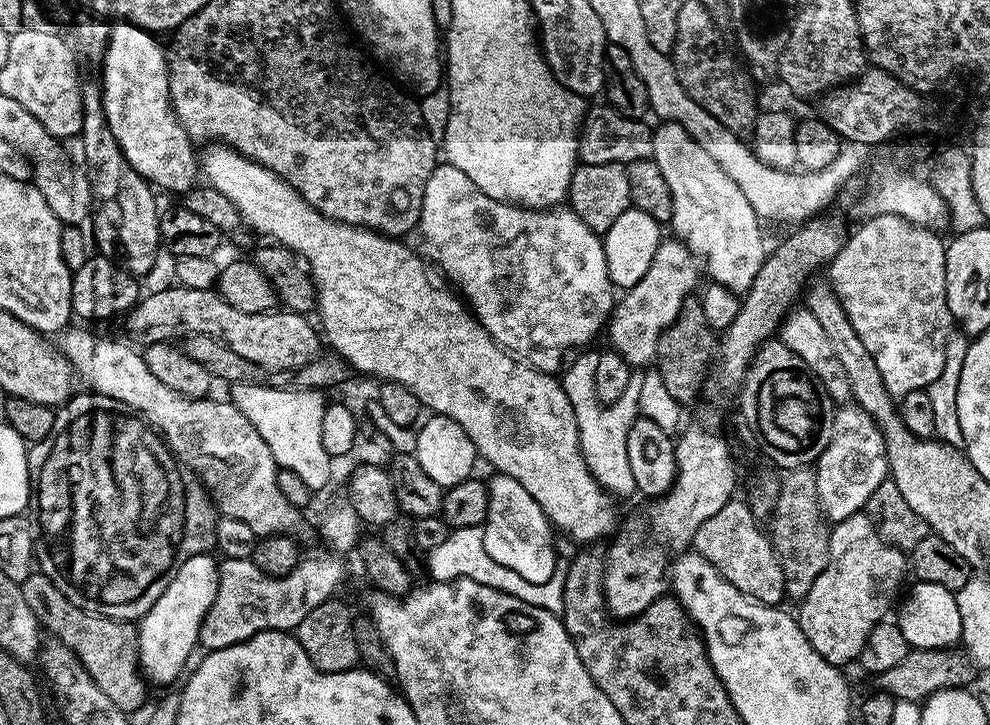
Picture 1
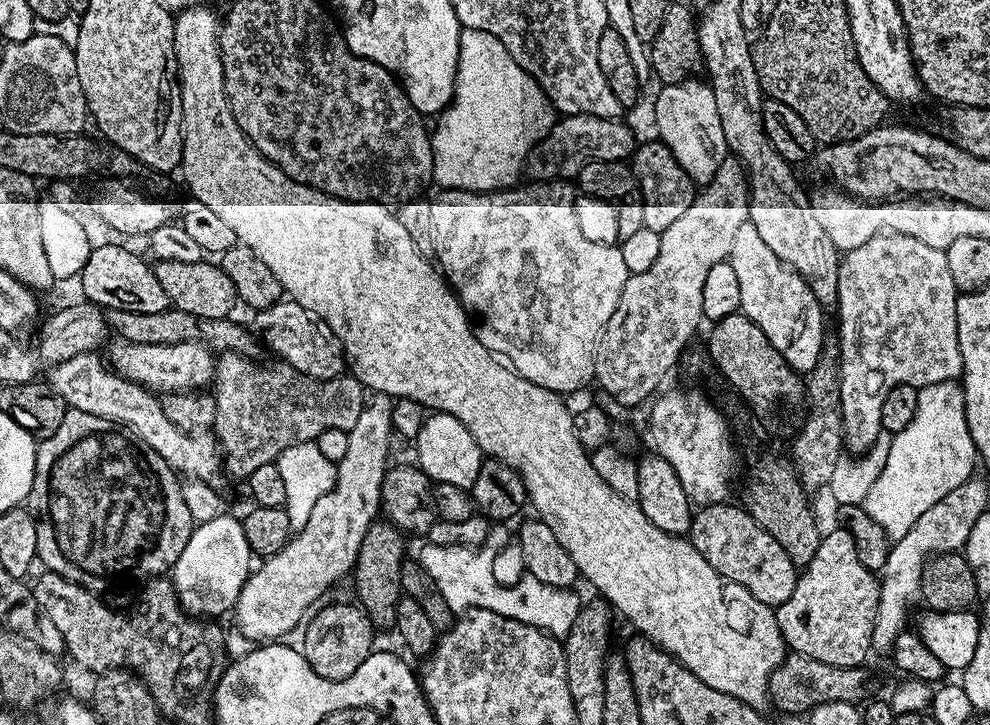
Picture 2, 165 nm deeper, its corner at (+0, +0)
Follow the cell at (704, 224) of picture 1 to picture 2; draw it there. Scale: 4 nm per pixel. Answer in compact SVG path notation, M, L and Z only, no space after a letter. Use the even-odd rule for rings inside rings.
M689 78L680 84L665 84L656 96L656 128L658 138L678 160L678 166L697 185L707 186L718 166L726 163L729 155L726 138L722 134L722 122L718 118L718 106L714 106L714 94L703 79Z

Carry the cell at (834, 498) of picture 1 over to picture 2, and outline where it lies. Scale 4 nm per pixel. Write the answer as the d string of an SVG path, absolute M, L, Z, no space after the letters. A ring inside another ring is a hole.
M883 232L880 236L870 238L870 242L866 242L865 245L858 246L858 250L850 250L843 253L840 269L838 270L836 308L838 313L840 312L840 336L838 335L838 343L840 345L839 400L842 402L844 446L849 453L863 454L874 445L879 434L883 431L881 426L882 402L886 402L886 394L890 394L890 390L894 390L894 386L909 384L915 388L922 389L931 384L941 384L953 379L954 374L952 374L951 370L944 368L942 361L936 360L936 347L940 344L940 336L936 331L939 330L940 324L955 325L957 295L958 285L956 276L950 274L950 262L948 261L947 251L943 248L926 246L926 242L918 242L918 238L910 238L906 234Z

